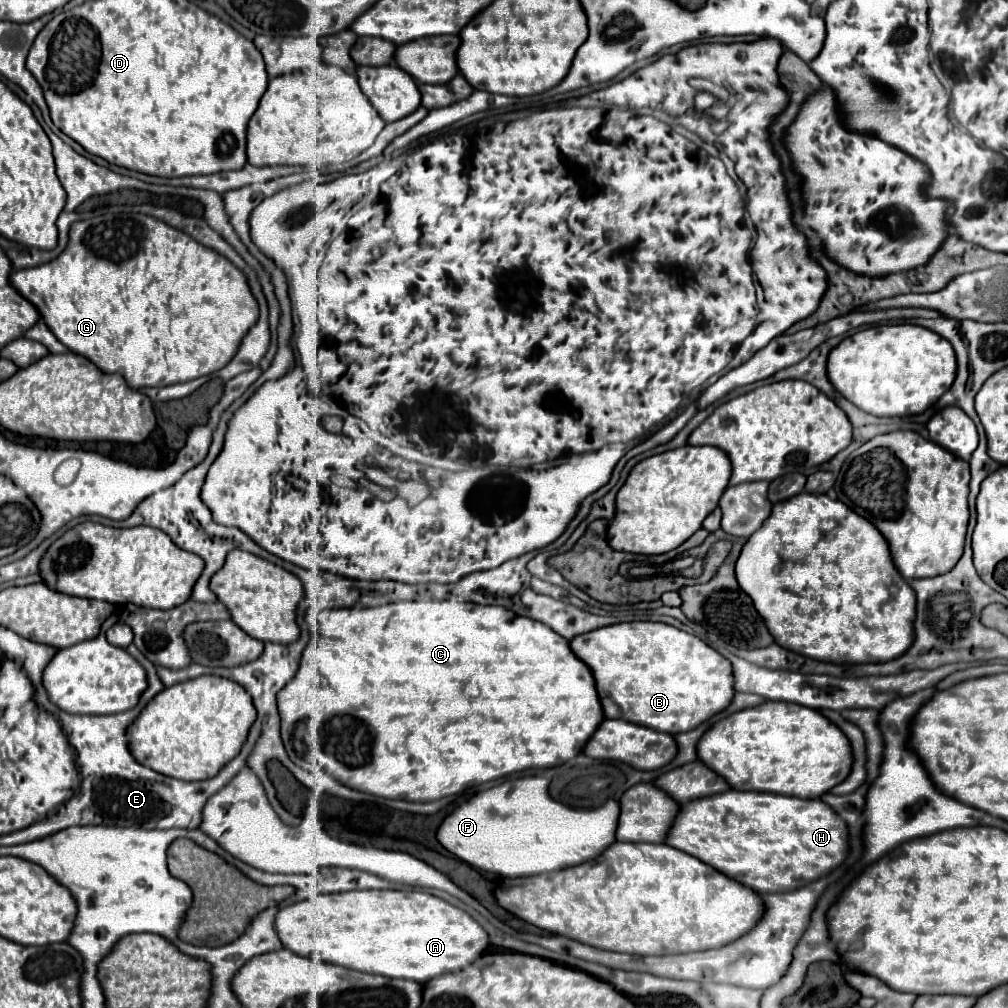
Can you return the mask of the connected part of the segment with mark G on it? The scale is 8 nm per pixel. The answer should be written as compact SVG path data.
M106 213L100 217L86 219L86 221L76 221L70 227L68 247L62 251L60 257L56 257L50 263L32 267L32 269L14 271L10 275L10 283L22 297L26 297L40 311L48 329L58 337L60 343L64 343L70 351L84 355L86 359L96 363L100 371L120 373L132 389L166 387L166 385L174 385L174 383L186 383L186 381L192 381L192 379L198 379L202 375L210 375L210 373L222 369L236 355L236 349L238 349L242 337L248 333L248 329L258 321L258 303L248 287L244 273L236 265L232 265L226 257L220 257L220 253L216 253L214 249L200 245L190 235L186 235L150 215L140 215L140 213L122 213L118 217L112 217L112 213Z

